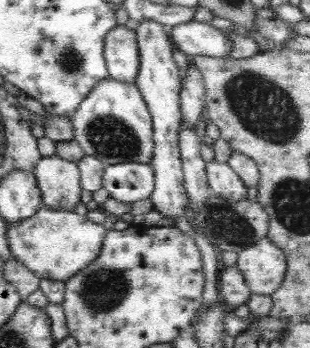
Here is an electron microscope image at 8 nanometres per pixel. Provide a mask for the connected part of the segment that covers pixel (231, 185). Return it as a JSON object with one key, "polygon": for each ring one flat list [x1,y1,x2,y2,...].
{"polygon":[[212,160,206,163,208,185,214,195,231,202,241,202,247,196,247,187,227,163]]}

